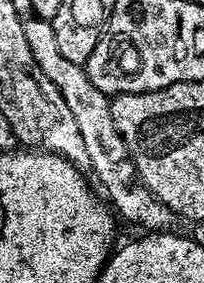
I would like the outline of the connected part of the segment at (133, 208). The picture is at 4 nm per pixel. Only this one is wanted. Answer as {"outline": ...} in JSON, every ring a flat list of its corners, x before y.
{"outline":[[37,16,27,17,24,21,24,36,28,36,28,48,32,48,32,56,36,56,36,64,56,88,60,88,60,96,64,96,64,104,72,112,76,125,80,128,80,137,84,139,84,148,88,151,89,169,94,170,100,185,106,189,105,197,109,205,116,211,119,219,127,218,132,225,142,225,146,232,166,232,176,222,176,216,142,183,136,172,136,164,128,152,128,144,124,144,124,136,116,128,116,120,112,118,110,107,111,95,100,92,96,84,79,63,68,60,64,52,60,52,60,43,56,40,53,21]]}

